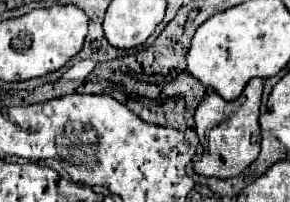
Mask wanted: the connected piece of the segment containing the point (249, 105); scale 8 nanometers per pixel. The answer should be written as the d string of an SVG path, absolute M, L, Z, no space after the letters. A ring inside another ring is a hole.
M252 78L242 96L234 102L226 102L216 92L206 96L202 104L196 108L194 120L196 120L196 132L200 138L200 144L204 146L204 154L200 162L194 164L196 174L202 176L214 176L214 178L234 178L242 174L260 154L260 100L262 100L262 78Z

